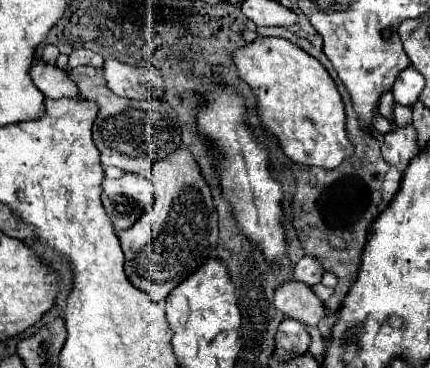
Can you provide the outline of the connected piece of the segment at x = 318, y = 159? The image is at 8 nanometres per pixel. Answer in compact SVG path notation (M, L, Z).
M257 38L255 42L239 48L233 52L233 62L237 66L237 76L245 82L255 94L257 114L261 118L261 126L267 134L275 136L283 154L305 166L319 166L319 168L337 168L347 156L353 154L353 146L345 132L345 110L343 100L337 92L337 86L329 72L307 52L283 38Z

